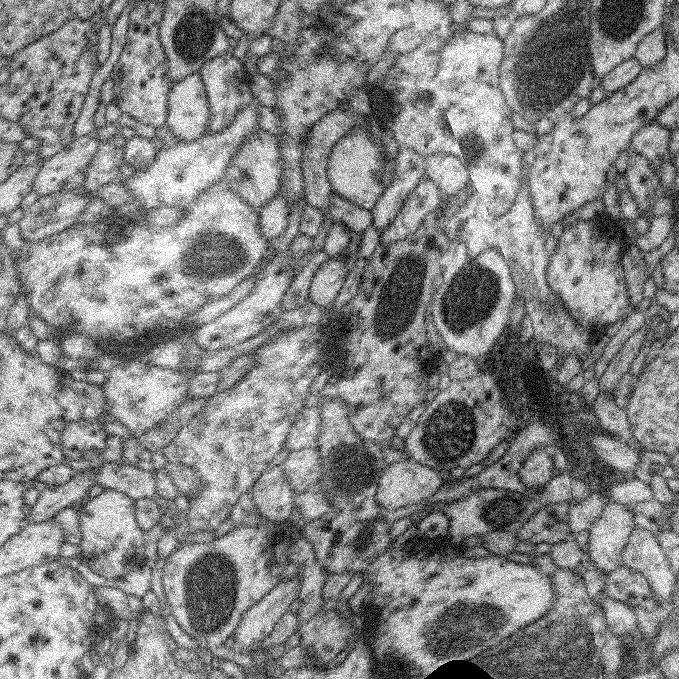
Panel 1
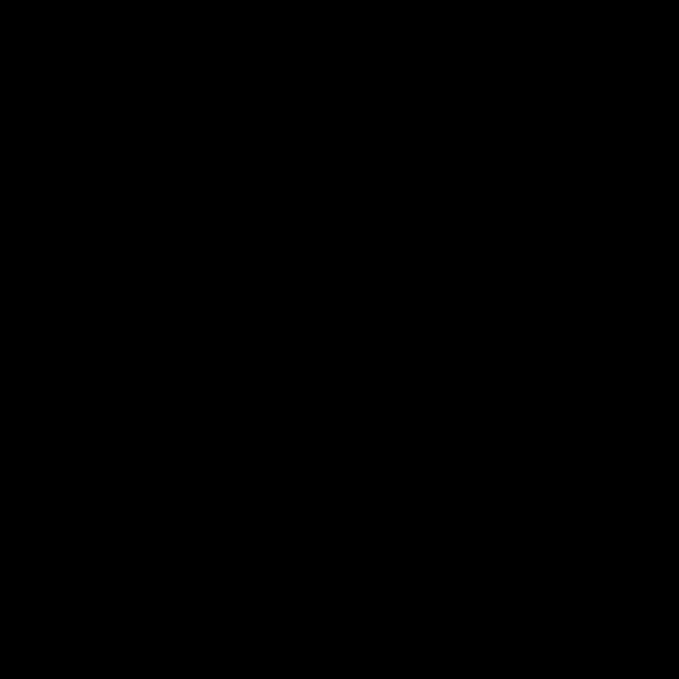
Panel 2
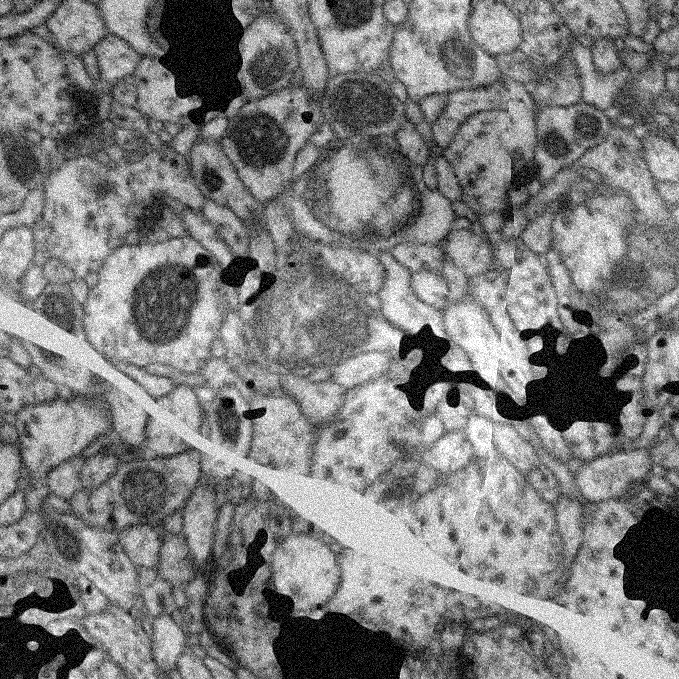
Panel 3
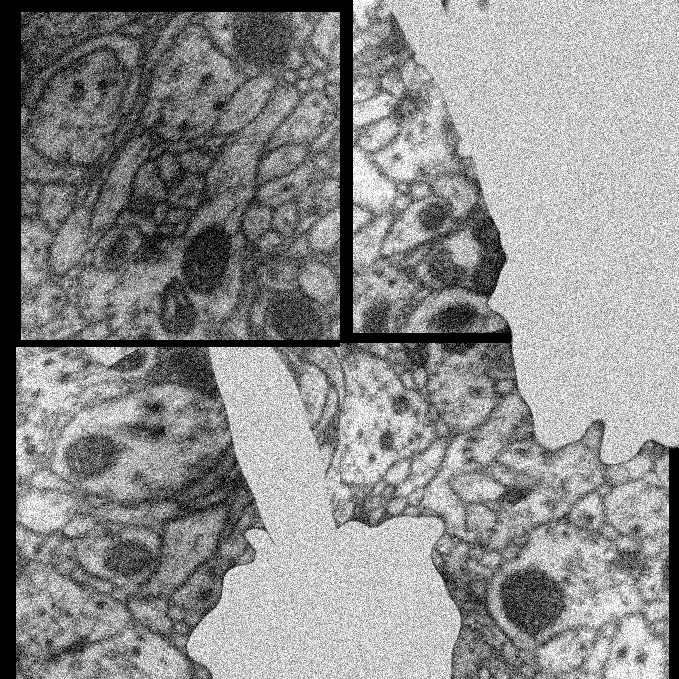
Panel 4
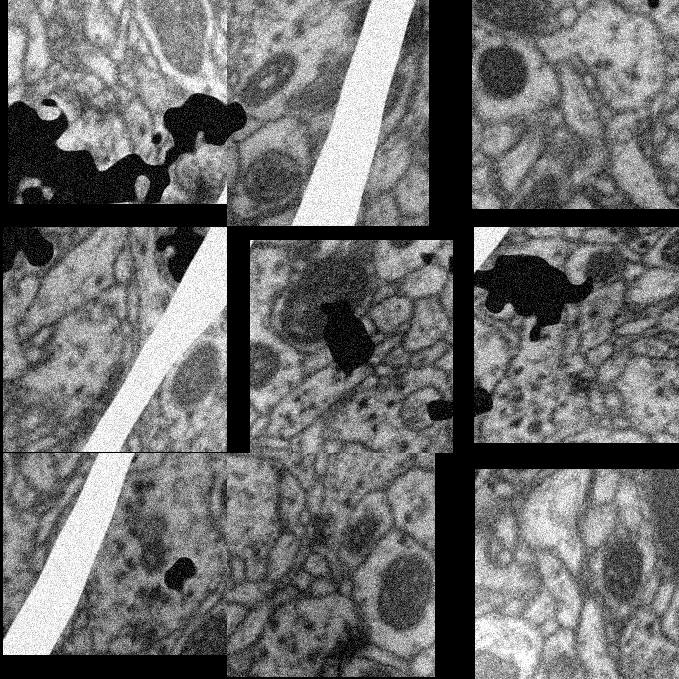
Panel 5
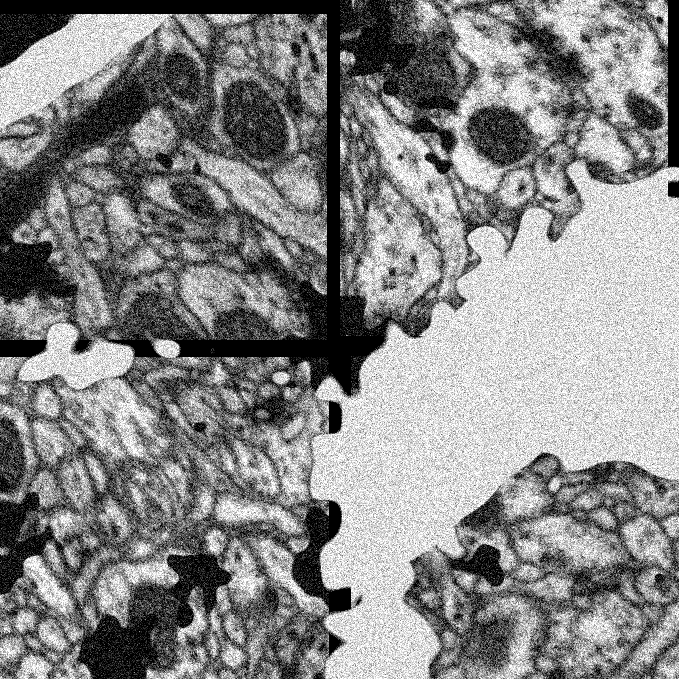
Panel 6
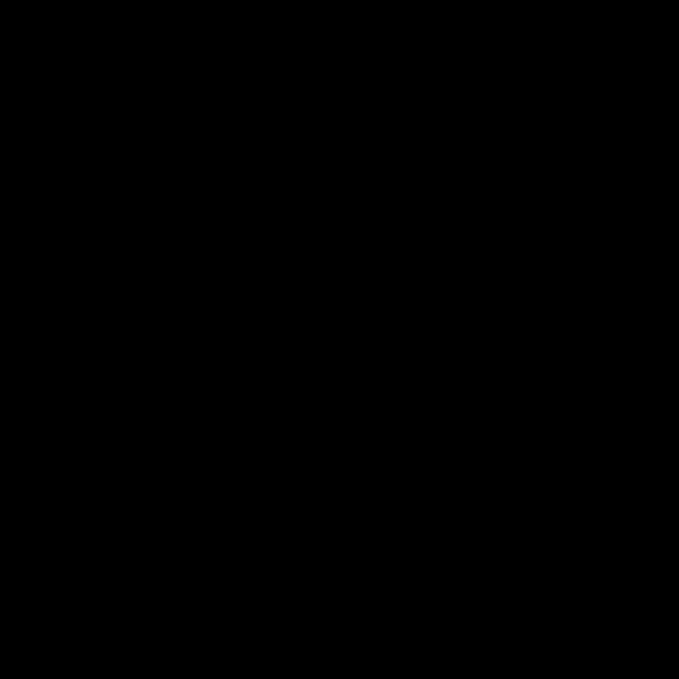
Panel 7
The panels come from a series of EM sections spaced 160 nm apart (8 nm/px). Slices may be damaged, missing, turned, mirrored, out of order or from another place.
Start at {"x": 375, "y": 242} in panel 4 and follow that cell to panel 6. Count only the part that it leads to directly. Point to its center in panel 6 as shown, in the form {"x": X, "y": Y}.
{"x": 552, "y": 166}

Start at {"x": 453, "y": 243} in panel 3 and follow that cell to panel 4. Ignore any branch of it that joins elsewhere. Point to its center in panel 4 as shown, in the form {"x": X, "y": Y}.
{"x": 317, "y": 282}

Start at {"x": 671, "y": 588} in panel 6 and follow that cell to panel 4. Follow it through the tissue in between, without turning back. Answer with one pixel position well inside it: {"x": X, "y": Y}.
{"x": 114, "y": 248}

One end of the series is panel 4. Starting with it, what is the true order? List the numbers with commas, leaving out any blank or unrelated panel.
4, 1, 6, 5, 3

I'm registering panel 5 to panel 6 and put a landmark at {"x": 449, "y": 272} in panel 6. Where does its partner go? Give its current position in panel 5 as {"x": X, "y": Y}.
{"x": 563, "y": 43}

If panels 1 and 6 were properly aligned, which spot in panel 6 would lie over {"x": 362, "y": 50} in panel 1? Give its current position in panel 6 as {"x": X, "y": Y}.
{"x": 590, "y": 76}

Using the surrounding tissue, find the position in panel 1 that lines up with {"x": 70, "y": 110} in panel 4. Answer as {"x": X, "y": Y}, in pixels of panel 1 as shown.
{"x": 48, "y": 79}

